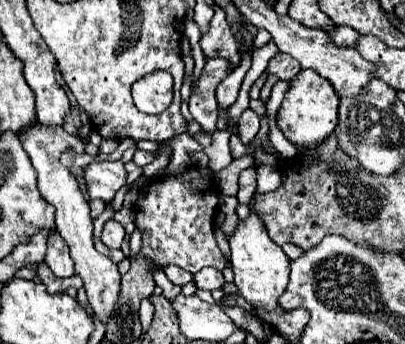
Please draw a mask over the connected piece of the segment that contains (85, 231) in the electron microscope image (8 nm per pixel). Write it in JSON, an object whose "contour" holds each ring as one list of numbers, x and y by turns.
{"contour":[[35,124,29,130,21,132,19,140,21,140,25,152,29,154,31,162,33,162,33,168,37,172,41,196,49,204,55,206,55,226,57,226,57,232,61,234,61,238,67,242,69,250,71,250,71,258,75,262,75,274,79,278,83,278,83,286,87,290,89,304,91,304,95,316,107,326,109,318,113,316,113,312,117,308,119,288,121,288,121,274,119,274,119,268,117,268,115,262,111,262,109,258,101,256,95,250,95,246,93,246,93,218,89,216,87,198,83,196,79,184,71,176,69,168,59,164,59,156,63,154,63,150,67,146,83,148,83,144,75,136,67,134,63,128,43,128,39,124]]}

